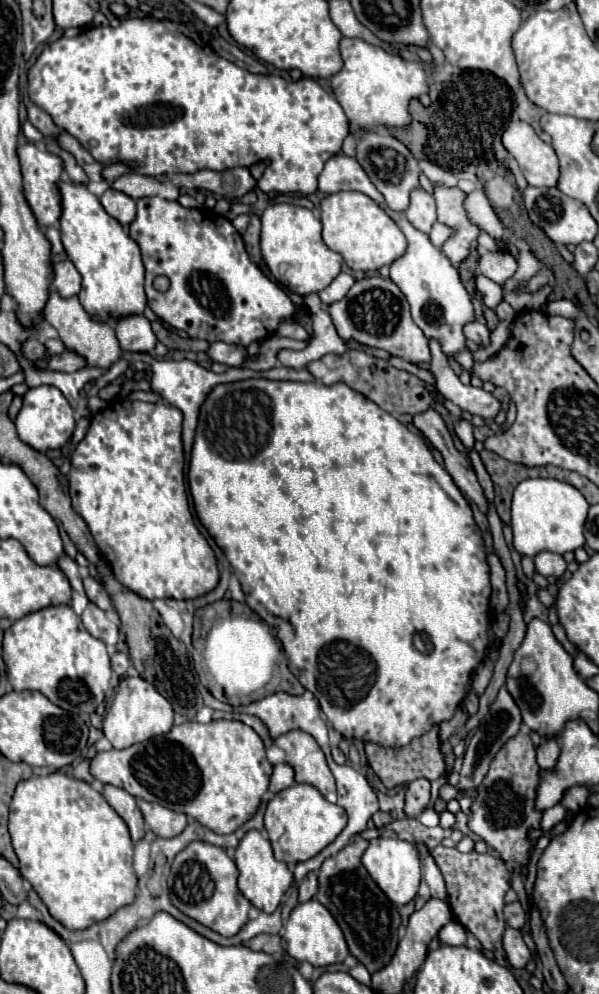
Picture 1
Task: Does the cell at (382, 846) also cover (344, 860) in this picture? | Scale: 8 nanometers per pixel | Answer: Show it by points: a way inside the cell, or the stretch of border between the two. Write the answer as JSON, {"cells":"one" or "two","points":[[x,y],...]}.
{"cells":"two","points":[[368,841],[367,850],[362,856],[363,865],[369,872],[369,875],[375,880],[375,883],[381,888],[381,891],[391,901]]}

